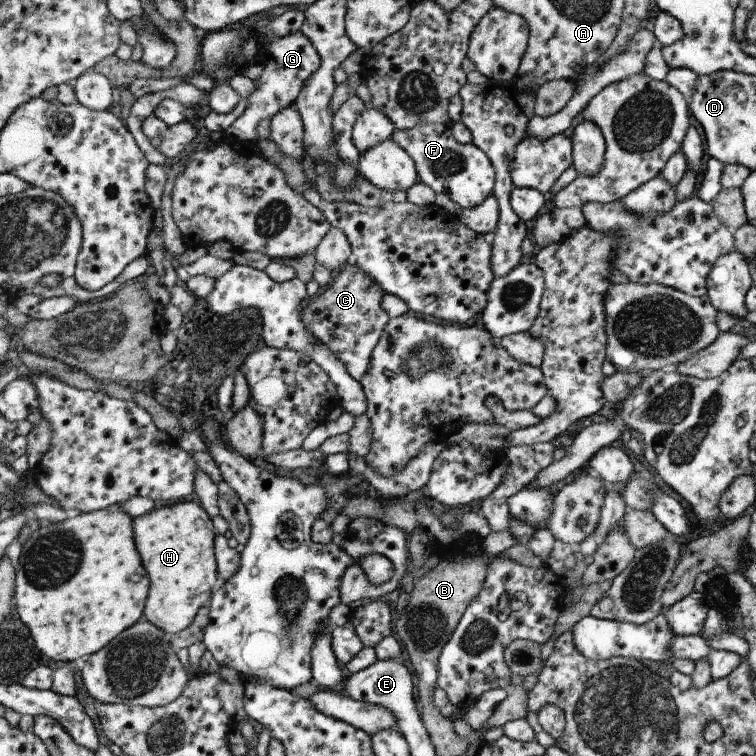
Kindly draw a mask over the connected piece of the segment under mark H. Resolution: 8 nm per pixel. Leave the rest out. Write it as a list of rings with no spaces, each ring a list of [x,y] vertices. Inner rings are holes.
[[[176,502],[134,518],[134,533],[152,582],[144,615],[168,635],[177,634],[193,624],[199,610],[212,599],[220,577],[212,516],[196,503]]]

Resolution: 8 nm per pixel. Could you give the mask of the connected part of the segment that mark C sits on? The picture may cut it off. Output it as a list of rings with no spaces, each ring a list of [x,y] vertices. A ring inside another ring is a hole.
[[[352,261],[339,271],[323,293],[309,300],[303,308],[303,322],[315,340],[330,347],[346,364],[349,374],[358,381],[370,370],[375,347],[391,319],[382,305],[386,294],[377,281]]]

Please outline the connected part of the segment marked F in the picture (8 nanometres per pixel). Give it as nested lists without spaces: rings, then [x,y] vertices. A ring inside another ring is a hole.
[[[422,124],[411,130],[396,129],[393,140],[406,149],[407,154],[413,158],[415,162],[415,168],[417,168],[417,174],[421,182],[429,185],[435,193],[444,192],[463,209],[472,209],[481,206],[494,194],[494,190],[497,183],[497,170],[494,162],[490,159],[490,156],[479,145],[474,142],[471,144],[463,144],[456,139],[453,134],[451,124]]]

